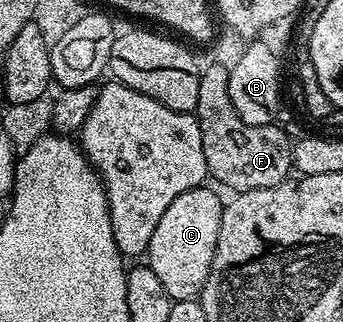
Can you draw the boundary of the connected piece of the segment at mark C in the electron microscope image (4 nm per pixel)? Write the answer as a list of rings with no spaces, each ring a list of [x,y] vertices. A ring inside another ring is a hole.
[[[202,186],[179,194],[179,198],[167,206],[163,218],[159,218],[159,226],[155,226],[155,234],[151,234],[147,266],[155,270],[159,282],[163,282],[163,290],[167,290],[173,301],[200,297],[215,258],[222,207],[223,200],[209,186]]]

